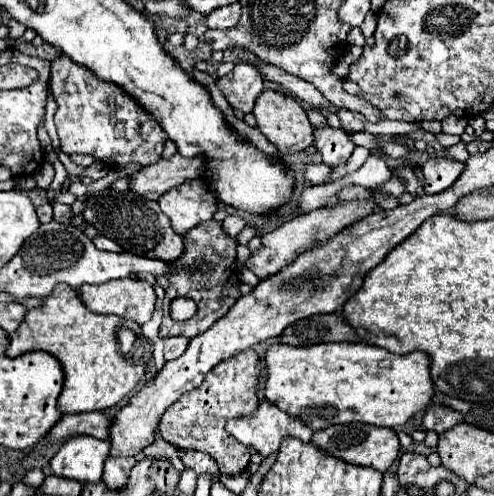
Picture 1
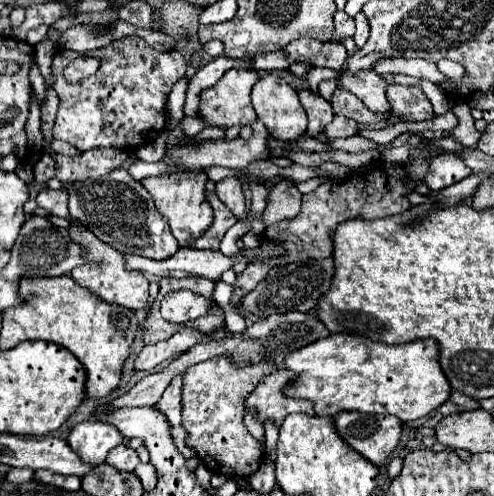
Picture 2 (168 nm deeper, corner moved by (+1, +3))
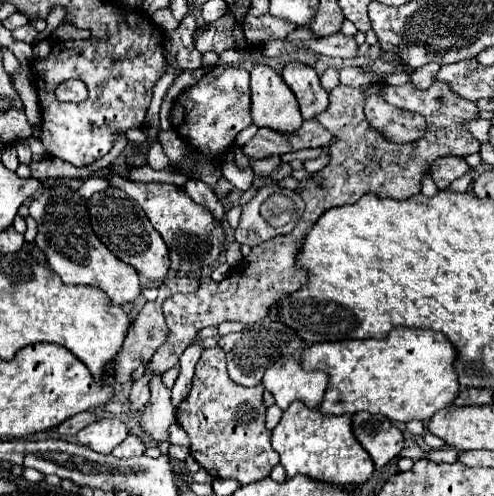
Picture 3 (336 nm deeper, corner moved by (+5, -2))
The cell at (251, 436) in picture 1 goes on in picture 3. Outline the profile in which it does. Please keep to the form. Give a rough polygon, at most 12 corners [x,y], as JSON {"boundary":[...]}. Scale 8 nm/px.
{"boundary":[[279,359],[263,387],[283,411],[293,401],[317,409],[327,375]]}

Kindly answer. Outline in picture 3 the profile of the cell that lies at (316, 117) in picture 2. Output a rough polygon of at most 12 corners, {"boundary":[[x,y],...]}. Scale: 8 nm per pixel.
{"boundary":[[287,63],[283,81],[295,93],[303,119],[329,105],[313,67]]}

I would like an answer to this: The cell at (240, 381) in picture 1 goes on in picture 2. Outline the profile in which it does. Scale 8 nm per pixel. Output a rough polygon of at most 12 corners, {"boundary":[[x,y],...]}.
{"boundary":[[223,356],[185,372],[183,428],[213,474],[251,476],[245,398],[275,370]]}

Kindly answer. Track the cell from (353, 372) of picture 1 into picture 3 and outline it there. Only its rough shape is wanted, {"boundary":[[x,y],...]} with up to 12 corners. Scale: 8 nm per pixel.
{"boundary":[[445,335],[325,341],[319,411],[427,421],[459,391]]}

